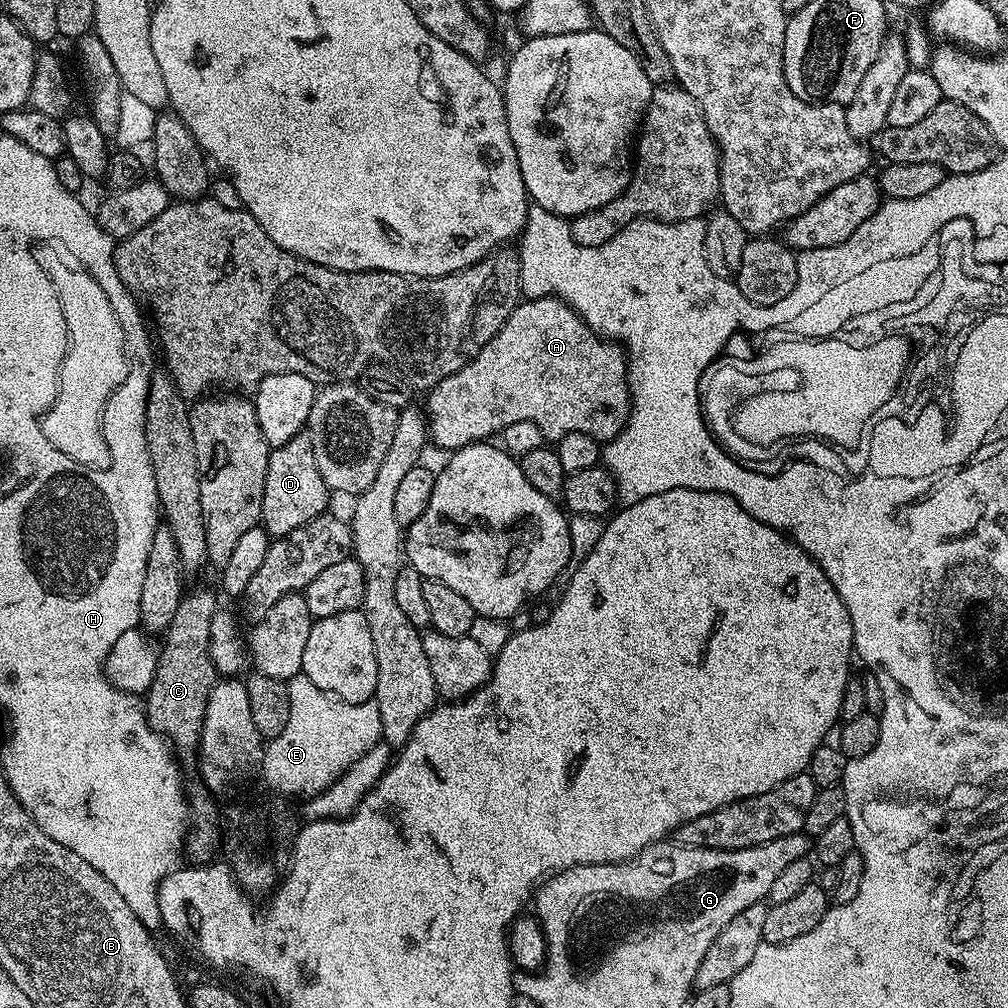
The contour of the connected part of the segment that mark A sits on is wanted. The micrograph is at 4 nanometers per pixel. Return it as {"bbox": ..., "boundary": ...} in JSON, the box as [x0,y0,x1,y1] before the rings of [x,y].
{"bbox":[426,296,630,450],"boundary":[[[543,296],[537,300],[525,299],[517,304],[510,314],[510,318],[506,318],[502,330],[498,330],[498,334],[494,334],[494,338],[490,338],[490,342],[486,342],[486,346],[482,346],[482,350],[478,350],[476,357],[466,366],[462,366],[462,370],[442,378],[438,384],[431,385],[429,392],[432,393],[428,396],[428,408],[426,407],[428,434],[433,445],[436,443],[438,447],[448,448],[447,450],[465,448],[467,444],[473,442],[487,441],[492,438],[495,432],[496,435],[503,433],[504,428],[510,426],[510,422],[534,422],[538,426],[538,430],[542,430],[544,439],[548,442],[561,440],[566,434],[574,434],[575,432],[590,434],[590,438],[607,442],[614,439],[624,429],[625,424],[628,423],[628,413],[630,411],[626,353],[623,347],[619,343],[596,335],[591,326],[565,300],[559,300],[556,296]]]}

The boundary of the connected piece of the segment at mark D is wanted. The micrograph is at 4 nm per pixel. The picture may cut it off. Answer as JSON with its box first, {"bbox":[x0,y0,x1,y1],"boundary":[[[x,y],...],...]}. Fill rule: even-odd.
{"bbox":[260,431,330,537],"boundary":[[[307,431],[299,432],[290,442],[269,451],[260,515],[260,524],[269,537],[285,536],[290,530],[298,530],[298,526],[306,526],[306,522],[325,515],[329,511],[328,496],[330,489],[322,482],[318,461],[314,458],[314,442]]]}

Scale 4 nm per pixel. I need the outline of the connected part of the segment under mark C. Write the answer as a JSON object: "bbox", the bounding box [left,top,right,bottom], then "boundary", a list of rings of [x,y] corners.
{"bbox":[143,588,218,757],"boundary":[[[196,588],[193,592],[191,589],[181,598],[170,626],[163,633],[164,648],[162,644],[159,649],[160,661],[156,677],[143,701],[148,724],[181,757],[188,756],[191,752],[193,755],[199,749],[206,702],[210,698],[212,687],[218,682],[218,673],[208,649],[210,622],[217,609],[216,596],[208,588]]]}

